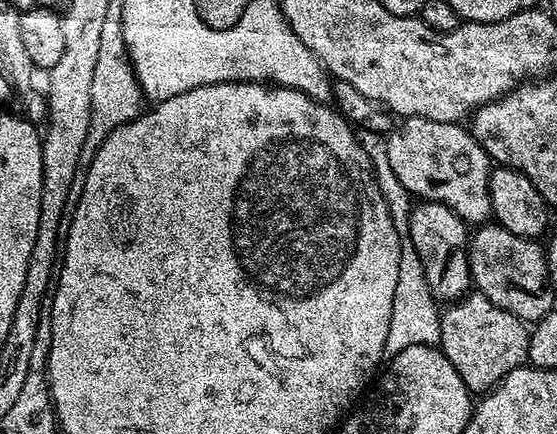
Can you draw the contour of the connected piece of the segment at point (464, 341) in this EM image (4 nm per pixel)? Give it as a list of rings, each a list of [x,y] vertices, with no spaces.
[[[471,291],[462,299],[448,304],[439,314],[441,339],[438,348],[443,350],[449,363],[457,367],[457,375],[472,395],[490,393],[509,371],[528,364],[527,352],[531,334],[528,326],[517,315],[497,307],[478,291]]]

